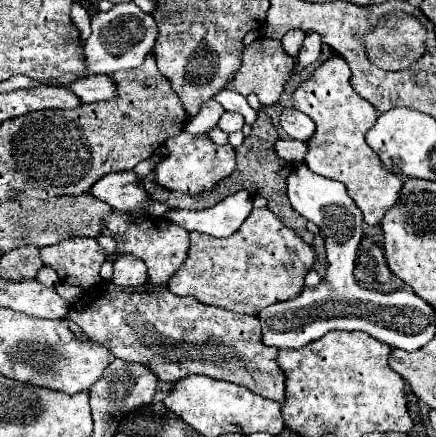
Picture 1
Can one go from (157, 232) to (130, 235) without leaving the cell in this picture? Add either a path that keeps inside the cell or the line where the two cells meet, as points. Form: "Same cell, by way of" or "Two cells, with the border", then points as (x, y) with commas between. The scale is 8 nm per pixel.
Same cell, by way of (144, 232)

